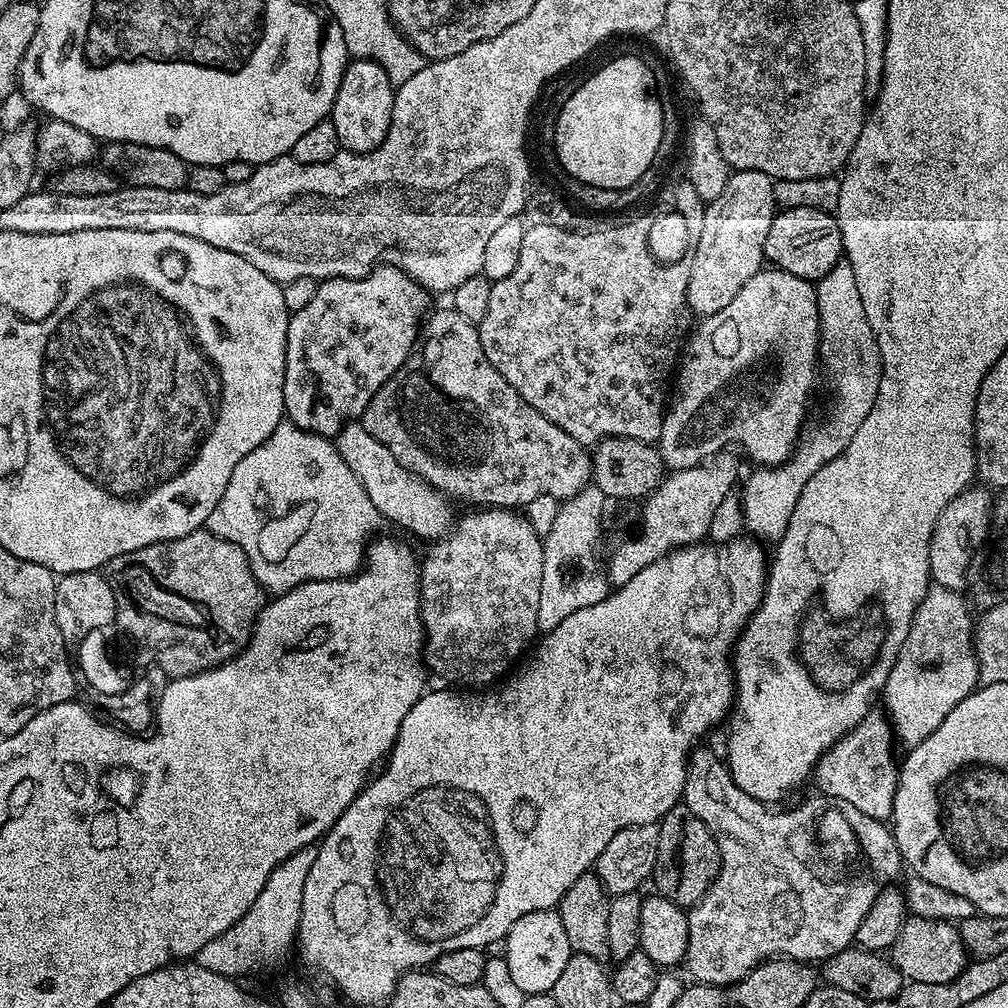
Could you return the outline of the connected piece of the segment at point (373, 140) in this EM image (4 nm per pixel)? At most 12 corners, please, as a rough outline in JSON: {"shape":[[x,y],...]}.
{"shape":[[353,59],[330,113],[345,152],[373,152],[390,130],[394,85]]}

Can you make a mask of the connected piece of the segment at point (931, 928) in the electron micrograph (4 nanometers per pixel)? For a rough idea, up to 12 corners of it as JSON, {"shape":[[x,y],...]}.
{"shape":[[909,915],[890,959],[905,981],[945,984],[970,957],[955,923]]}

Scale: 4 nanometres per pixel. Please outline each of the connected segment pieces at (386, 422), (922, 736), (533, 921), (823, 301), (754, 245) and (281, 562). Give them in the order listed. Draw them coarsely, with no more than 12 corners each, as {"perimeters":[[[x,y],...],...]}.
{"perimeters":[[[451,306],[366,431],[453,501],[589,487],[589,449]],[[933,583],[884,683],[918,746],[978,687],[974,612]],[[556,910],[510,926],[502,956],[526,996],[551,993],[574,954]],[[852,265],[815,281],[836,401],[784,463],[749,474],[745,529],[779,540],[802,486],[878,398],[880,351]],[[733,171],[707,201],[688,287],[718,314],[765,267],[771,176]],[[282,422],[206,528],[279,594],[344,580],[380,511],[327,436]]]}

